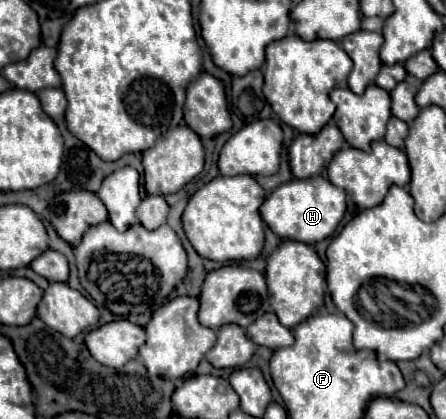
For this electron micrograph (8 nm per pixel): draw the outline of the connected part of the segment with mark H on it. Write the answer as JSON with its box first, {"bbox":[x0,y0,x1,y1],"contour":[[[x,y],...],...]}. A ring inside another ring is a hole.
{"bbox":[259,177,347,243],"contour":[[[323,177],[311,179],[293,179],[289,183],[279,185],[259,207],[261,219],[269,225],[269,229],[281,237],[303,243],[317,243],[329,237],[343,219],[347,201],[343,189],[331,185],[331,181]]]}

